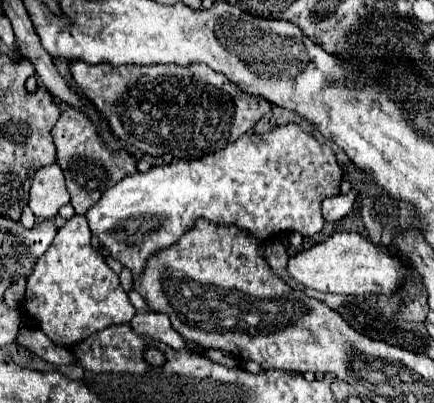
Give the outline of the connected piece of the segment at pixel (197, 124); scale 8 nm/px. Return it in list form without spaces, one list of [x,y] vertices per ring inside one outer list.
[[[71,61],[71,77],[87,101],[97,107],[111,131],[139,153],[159,157],[171,153],[177,159],[201,159],[249,133],[271,111],[263,97],[243,93],[223,73],[207,65],[87,65]]]

